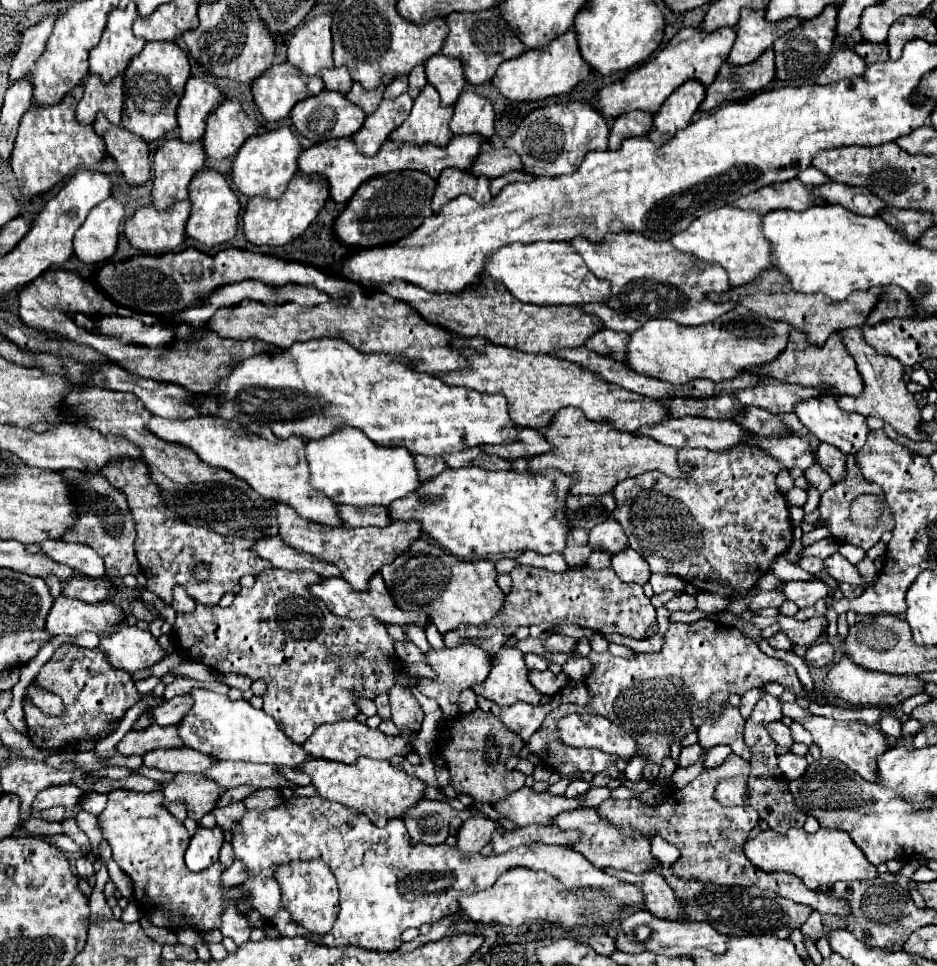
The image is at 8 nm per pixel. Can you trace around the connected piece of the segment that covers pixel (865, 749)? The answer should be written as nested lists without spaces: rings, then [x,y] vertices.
[[[783,703],[783,715],[791,717],[793,721],[801,723],[807,731],[811,731],[813,741],[815,741],[815,745],[821,747],[823,757],[845,763],[851,771],[855,771],[857,775],[861,775],[867,781],[877,781],[877,777],[873,775],[873,759],[889,749],[887,737],[883,737],[881,731],[877,731],[861,721],[835,721],[829,717],[819,717],[819,715],[813,715],[809,709],[799,707],[797,703]]]

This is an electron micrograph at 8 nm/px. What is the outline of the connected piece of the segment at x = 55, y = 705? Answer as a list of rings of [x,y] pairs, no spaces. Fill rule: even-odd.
[[[33,683],[27,687],[27,697],[31,697],[33,703],[37,707],[41,707],[41,711],[45,711],[47,715],[61,715],[61,711],[63,711],[63,703],[61,703],[61,699],[57,695],[41,691]]]

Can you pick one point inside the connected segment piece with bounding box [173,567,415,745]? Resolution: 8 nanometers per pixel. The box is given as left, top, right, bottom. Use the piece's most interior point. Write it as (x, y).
(314, 662)

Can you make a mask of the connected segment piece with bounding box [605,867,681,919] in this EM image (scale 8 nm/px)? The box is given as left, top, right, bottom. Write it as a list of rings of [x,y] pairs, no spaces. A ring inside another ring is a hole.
[[[607,867],[605,873],[609,873],[609,875],[615,873],[617,879],[623,879],[623,881],[629,881],[629,883],[635,883],[637,887],[641,887],[647,909],[653,915],[657,915],[659,919],[661,917],[663,919],[679,919],[681,905],[677,903],[673,889],[667,885],[667,881],[657,871],[645,871],[645,873],[635,875],[629,871],[617,871],[617,869]]]

